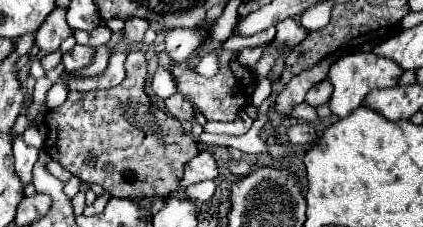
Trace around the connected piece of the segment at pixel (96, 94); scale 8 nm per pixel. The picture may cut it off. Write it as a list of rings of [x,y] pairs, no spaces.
[[[133,50],[127,54],[125,62],[125,82],[109,88],[109,90],[93,90],[93,92],[69,92],[67,100],[49,110],[45,114],[45,126],[49,136],[45,138],[43,150],[57,162],[61,162],[69,172],[81,178],[87,184],[99,184],[105,192],[117,198],[147,198],[147,196],[161,196],[167,198],[175,190],[179,190],[179,182],[183,178],[185,164],[199,154],[197,140],[183,130],[177,118],[167,116],[163,110],[151,106],[145,94],[145,78],[147,78],[147,64],[145,54]]]

